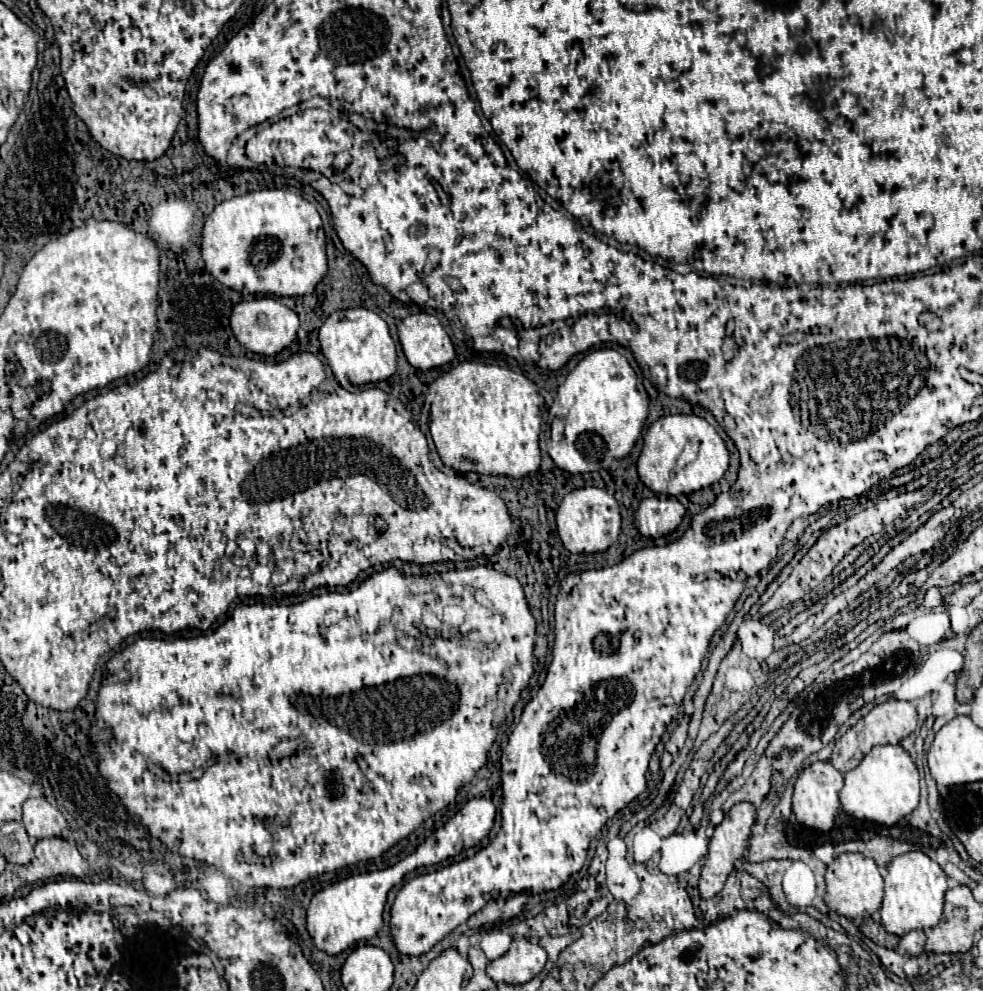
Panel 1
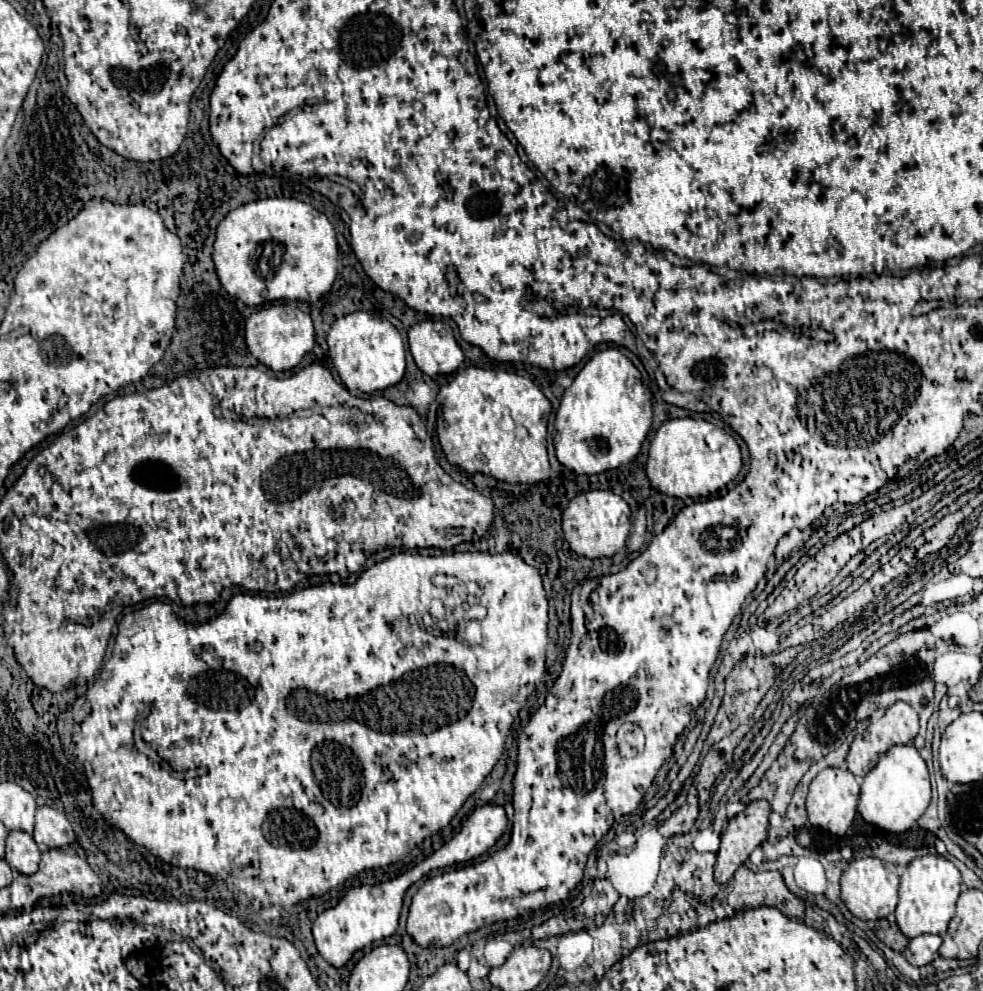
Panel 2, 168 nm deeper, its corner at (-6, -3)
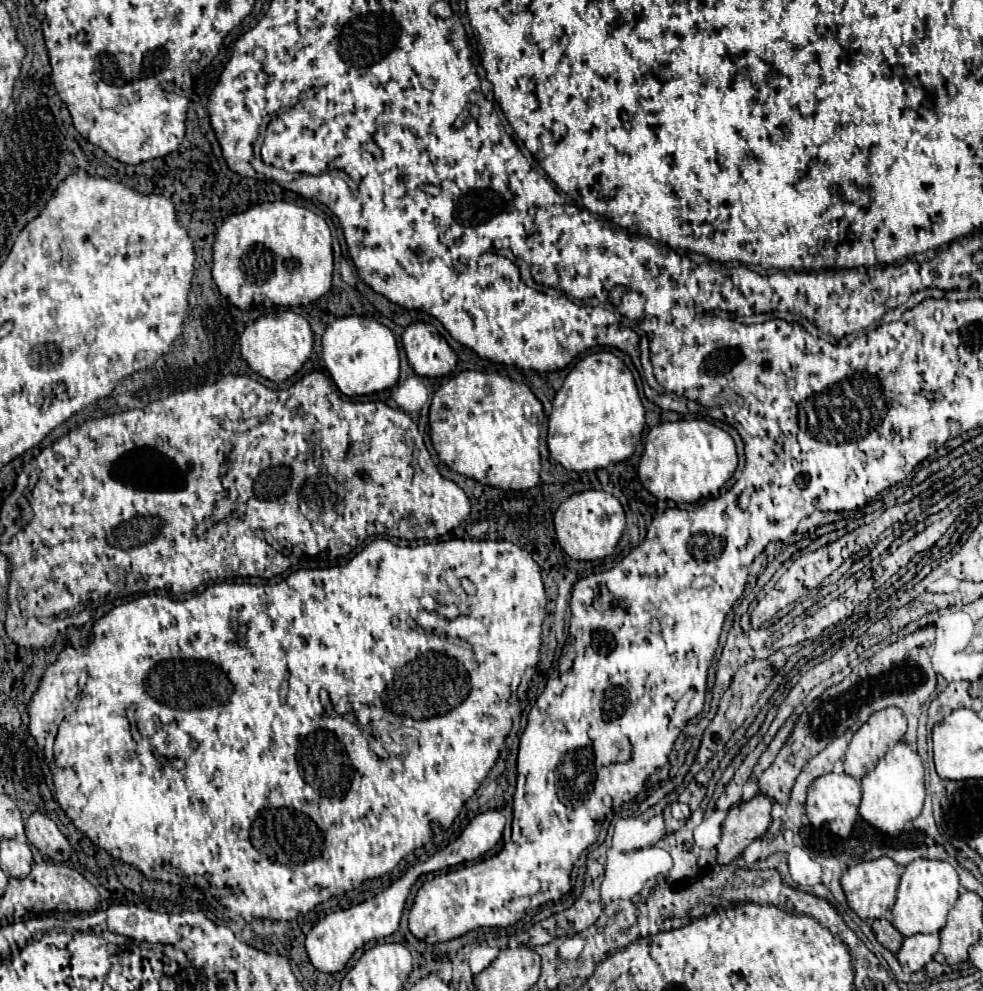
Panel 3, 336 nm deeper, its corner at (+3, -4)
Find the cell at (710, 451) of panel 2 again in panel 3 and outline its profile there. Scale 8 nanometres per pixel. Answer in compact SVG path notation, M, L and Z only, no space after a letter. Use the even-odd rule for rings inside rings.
M681 419L661 423L647 433L645 451L639 461L639 479L657 499L695 503L699 499L719 497L719 489L733 477L735 469L735 443L727 431L703 419Z

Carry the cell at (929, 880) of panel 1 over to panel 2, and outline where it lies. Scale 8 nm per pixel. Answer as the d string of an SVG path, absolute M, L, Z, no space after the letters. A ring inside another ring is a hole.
M922 856L914 858L908 866L906 872L900 876L900 900L894 910L896 924L900 932L906 938L914 938L920 934L944 934L948 928L950 918L956 912L956 900L960 894L960 872L958 868L948 860L940 856Z

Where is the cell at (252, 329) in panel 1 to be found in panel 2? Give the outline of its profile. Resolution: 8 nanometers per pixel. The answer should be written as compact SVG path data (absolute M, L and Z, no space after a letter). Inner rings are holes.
M270 304L246 320L246 346L256 356L262 364L272 368L274 372L278 370L290 370L300 364L302 356L312 350L314 346L314 328L312 320L308 314L304 314L296 306L288 304Z

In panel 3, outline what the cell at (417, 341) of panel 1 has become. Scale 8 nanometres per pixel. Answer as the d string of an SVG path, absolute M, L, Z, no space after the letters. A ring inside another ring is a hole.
M431 323L409 325L401 341L409 365L421 377L443 377L457 365L457 355Z

